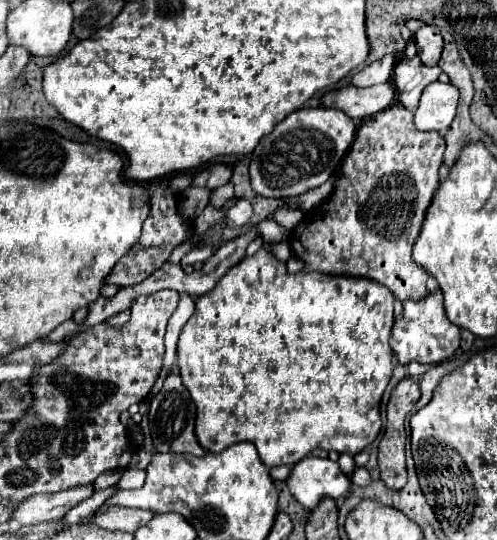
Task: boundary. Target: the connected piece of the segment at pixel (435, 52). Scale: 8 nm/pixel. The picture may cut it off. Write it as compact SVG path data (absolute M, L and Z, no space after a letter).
M433 25L421 27L415 33L415 45L417 45L417 55L425 67L435 67L439 63L443 51L443 37L439 33L439 27Z

